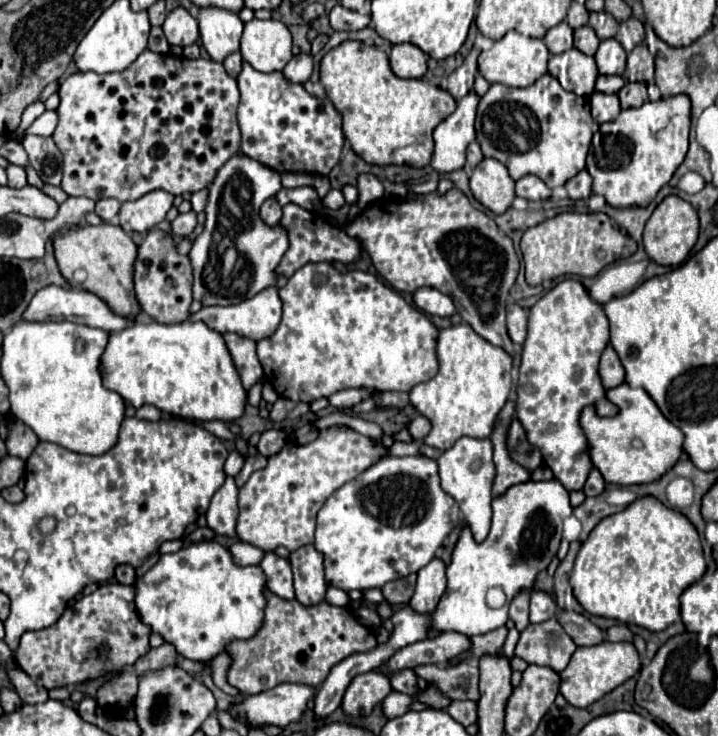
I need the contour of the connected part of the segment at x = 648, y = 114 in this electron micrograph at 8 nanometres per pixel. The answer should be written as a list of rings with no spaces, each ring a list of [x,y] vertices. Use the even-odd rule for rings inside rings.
[[[673,95],[659,101],[647,101],[641,107],[623,109],[615,121],[599,125],[601,149],[595,153],[595,163],[587,163],[587,171],[593,179],[593,193],[603,195],[611,207],[647,207],[659,189],[669,183],[677,167],[683,163],[689,147],[689,125],[691,125],[691,101],[685,95]]]

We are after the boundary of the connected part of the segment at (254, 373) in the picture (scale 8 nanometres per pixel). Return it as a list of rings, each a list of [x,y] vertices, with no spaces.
[[[225,333],[223,339],[225,339],[225,345],[233,357],[237,373],[241,377],[243,389],[249,391],[257,381],[263,379],[263,367],[257,359],[255,343],[249,341],[247,337],[239,337],[235,333]]]

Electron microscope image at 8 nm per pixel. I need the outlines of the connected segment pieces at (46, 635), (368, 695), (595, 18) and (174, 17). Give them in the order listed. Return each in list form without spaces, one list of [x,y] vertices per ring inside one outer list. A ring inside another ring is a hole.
[[[105,583],[91,595],[85,595],[75,601],[75,605],[67,607],[55,625],[23,633],[15,657],[19,667],[37,685],[43,685],[45,689],[59,685],[71,687],[131,667],[151,649],[149,635],[149,627],[141,625],[141,619],[133,609],[133,585]]]
[[[369,671],[357,675],[345,691],[343,709],[351,717],[369,715],[377,703],[391,693],[389,677],[383,671]]]
[[[599,11],[599,13],[591,13],[589,27],[597,33],[599,39],[611,39],[611,37],[615,37],[615,33],[619,29],[619,23],[613,19],[611,13]]]
[[[177,7],[167,15],[167,19],[163,23],[163,33],[165,33],[169,45],[187,47],[199,39],[199,25],[197,25],[197,19],[191,17],[191,13],[187,9]]]

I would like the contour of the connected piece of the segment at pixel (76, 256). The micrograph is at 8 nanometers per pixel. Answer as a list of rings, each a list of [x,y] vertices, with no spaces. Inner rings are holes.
[[[75,225],[53,237],[55,259],[61,275],[77,289],[97,293],[103,301],[113,305],[115,313],[139,313],[137,299],[133,297],[133,257],[137,245],[119,225]]]

